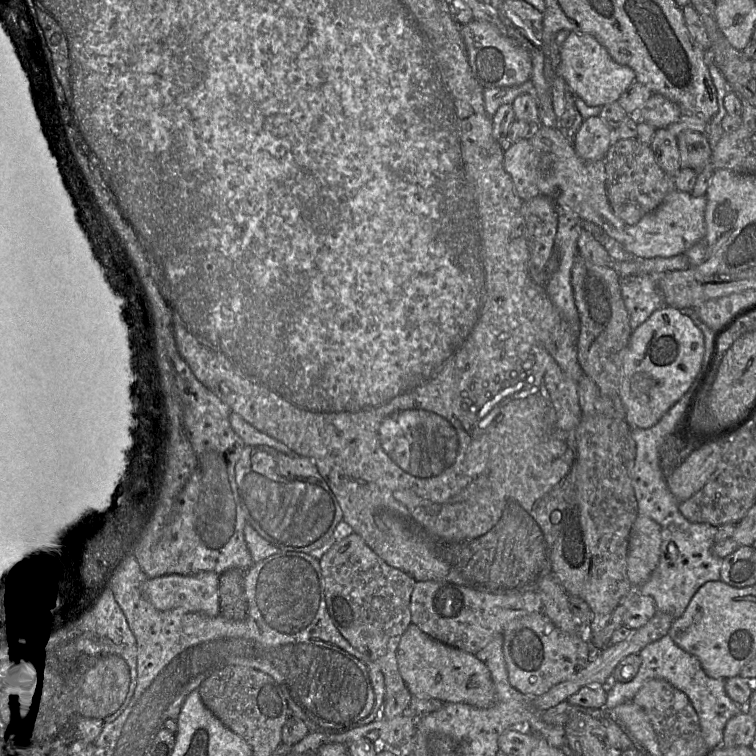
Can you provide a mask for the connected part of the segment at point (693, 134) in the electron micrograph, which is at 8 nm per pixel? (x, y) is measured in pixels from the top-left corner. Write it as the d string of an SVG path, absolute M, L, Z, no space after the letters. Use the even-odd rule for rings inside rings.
M692 130L683 131L677 136L677 144L681 167L692 168L699 173L706 164L711 163L711 147L706 133Z

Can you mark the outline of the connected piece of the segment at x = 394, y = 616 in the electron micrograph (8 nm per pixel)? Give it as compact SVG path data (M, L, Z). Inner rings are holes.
M354 532L322 552L319 562L324 580L327 611L340 634L355 649L379 666L384 676L386 699L406 689L398 668L397 650L403 634L412 623L410 602L417 581L388 565Z

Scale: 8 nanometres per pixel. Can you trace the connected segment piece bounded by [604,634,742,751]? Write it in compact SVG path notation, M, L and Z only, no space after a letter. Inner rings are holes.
M669 636L648 644L640 653L641 665L635 677L628 682L611 681L606 686L606 706L613 708L621 703L631 701L641 687L651 679L663 679L687 695L700 722L702 736L710 750L720 747L727 722L742 711L725 691L725 679L709 677L703 670L697 657L681 649Z

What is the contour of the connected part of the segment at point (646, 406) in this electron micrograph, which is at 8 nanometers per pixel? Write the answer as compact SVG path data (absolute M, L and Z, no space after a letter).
M664 306L632 332L624 352L619 397L630 427L647 429L690 388L702 365L705 340L694 321L678 308Z

